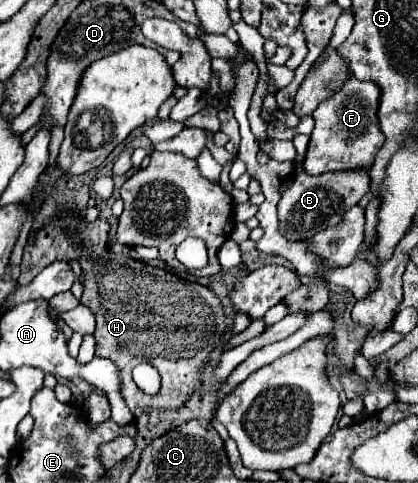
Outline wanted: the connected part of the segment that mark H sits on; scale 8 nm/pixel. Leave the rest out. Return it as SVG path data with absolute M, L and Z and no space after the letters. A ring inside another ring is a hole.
M72 210L58 214L58 218L54 216L28 238L18 286L30 284L46 268L46 262L78 260L84 272L80 304L88 306L96 316L96 356L108 358L120 368L120 392L130 412L140 416L140 412L150 410L174 410L198 388L206 358L216 346L216 338L222 338L226 332L220 300L210 288L180 280L172 272L138 262L128 254L108 254L108 230L102 230L102 222L106 220L86 222L86 218ZM204 328L216 328L218 334L204 332ZM140 362L156 366L162 376L162 388L154 396L144 394L132 384L132 368Z

